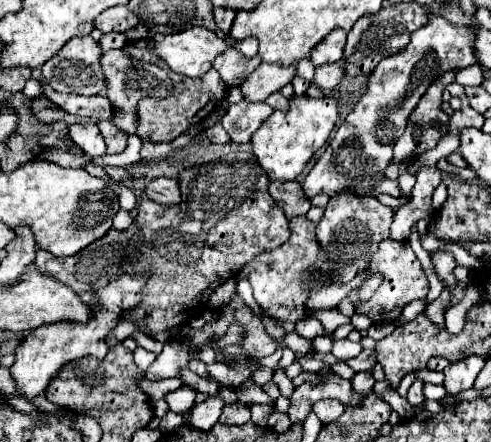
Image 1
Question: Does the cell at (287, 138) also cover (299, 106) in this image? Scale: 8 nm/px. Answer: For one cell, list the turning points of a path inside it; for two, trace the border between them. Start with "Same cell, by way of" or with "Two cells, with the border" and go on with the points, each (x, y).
Same cell, by way of (288, 135)

